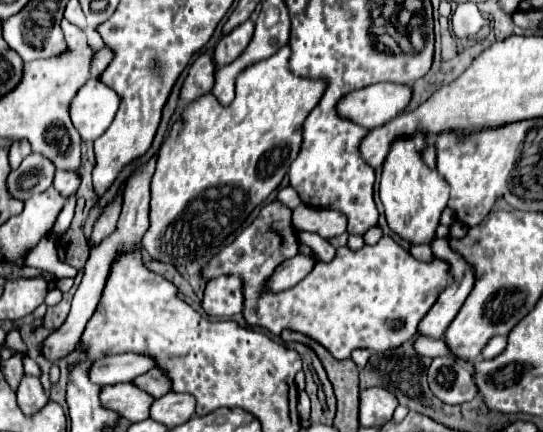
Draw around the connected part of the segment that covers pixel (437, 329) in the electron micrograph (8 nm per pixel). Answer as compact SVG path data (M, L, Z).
M436 236L436 238L432 238L430 248L434 254L438 254L438 258L450 262L454 280L448 286L448 290L440 294L438 302L430 308L430 312L422 318L422 322L418 324L418 332L422 336L442 338L448 324L454 320L454 316L458 314L466 296L470 294L472 284L474 284L474 274L472 274L472 268L462 260L462 256L454 254L454 250L450 250L448 240Z

